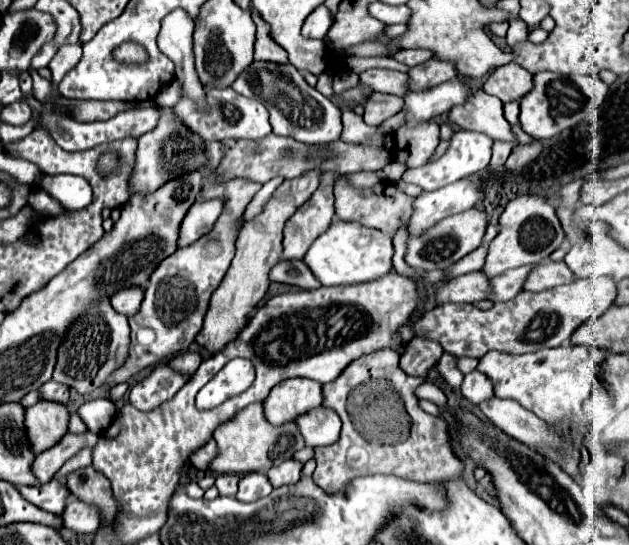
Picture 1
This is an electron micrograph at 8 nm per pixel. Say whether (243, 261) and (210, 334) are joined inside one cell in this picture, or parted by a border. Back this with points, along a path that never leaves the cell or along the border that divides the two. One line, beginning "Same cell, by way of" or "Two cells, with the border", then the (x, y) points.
Same cell, by way of (234, 308)

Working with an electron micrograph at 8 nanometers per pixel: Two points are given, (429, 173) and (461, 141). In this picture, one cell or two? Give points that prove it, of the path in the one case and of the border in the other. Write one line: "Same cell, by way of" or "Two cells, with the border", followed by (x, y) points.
Same cell, by way of (439, 164), (462, 162)

